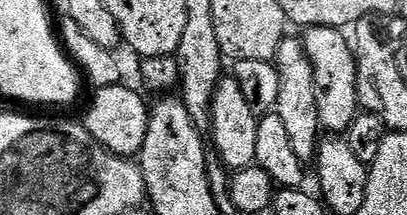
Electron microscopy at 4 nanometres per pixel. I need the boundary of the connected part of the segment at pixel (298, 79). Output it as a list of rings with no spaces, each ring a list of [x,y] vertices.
[[[294,35],[284,37],[281,47],[277,47],[273,64],[277,71],[277,79],[281,79],[277,90],[277,103],[273,111],[281,119],[285,132],[289,134],[293,155],[297,155],[297,159],[301,162],[314,162],[315,154],[319,151],[321,126],[317,111],[317,87],[313,79],[313,65],[302,40]]]

